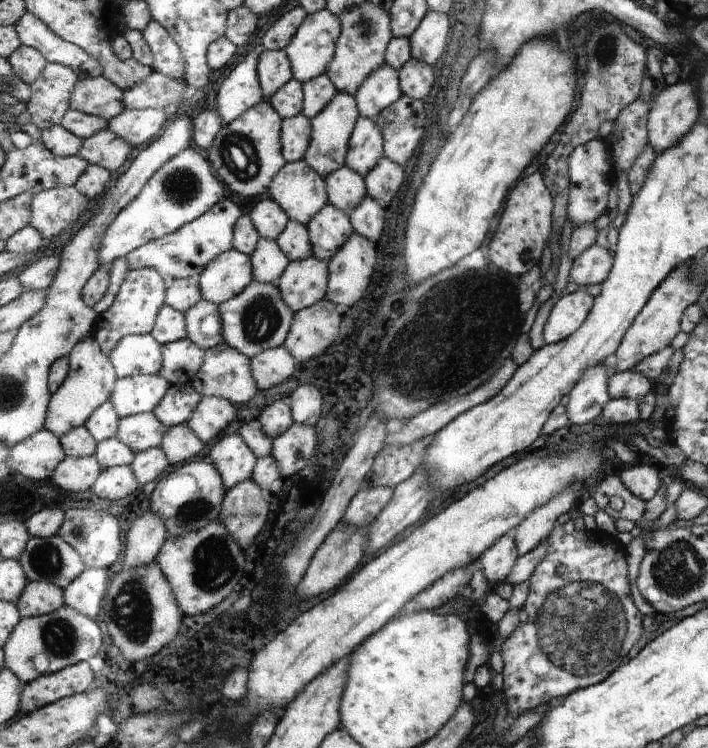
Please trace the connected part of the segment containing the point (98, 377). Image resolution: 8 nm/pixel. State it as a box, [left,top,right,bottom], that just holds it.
[47,334,119,438]

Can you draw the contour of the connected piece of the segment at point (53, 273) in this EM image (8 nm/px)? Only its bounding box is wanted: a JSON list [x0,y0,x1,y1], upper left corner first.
[19,251,61,291]

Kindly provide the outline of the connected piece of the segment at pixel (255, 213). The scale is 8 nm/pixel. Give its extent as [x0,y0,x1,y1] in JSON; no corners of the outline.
[249,198,289,241]

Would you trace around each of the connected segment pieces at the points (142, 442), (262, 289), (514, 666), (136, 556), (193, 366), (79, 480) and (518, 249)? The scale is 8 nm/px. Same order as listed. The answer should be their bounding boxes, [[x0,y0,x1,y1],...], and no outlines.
[[118,413,169,453],[218,282,293,360],[500,524,644,721],[125,508,168,567],[161,337,202,385],[52,456,104,492],[489,173,553,277]]

